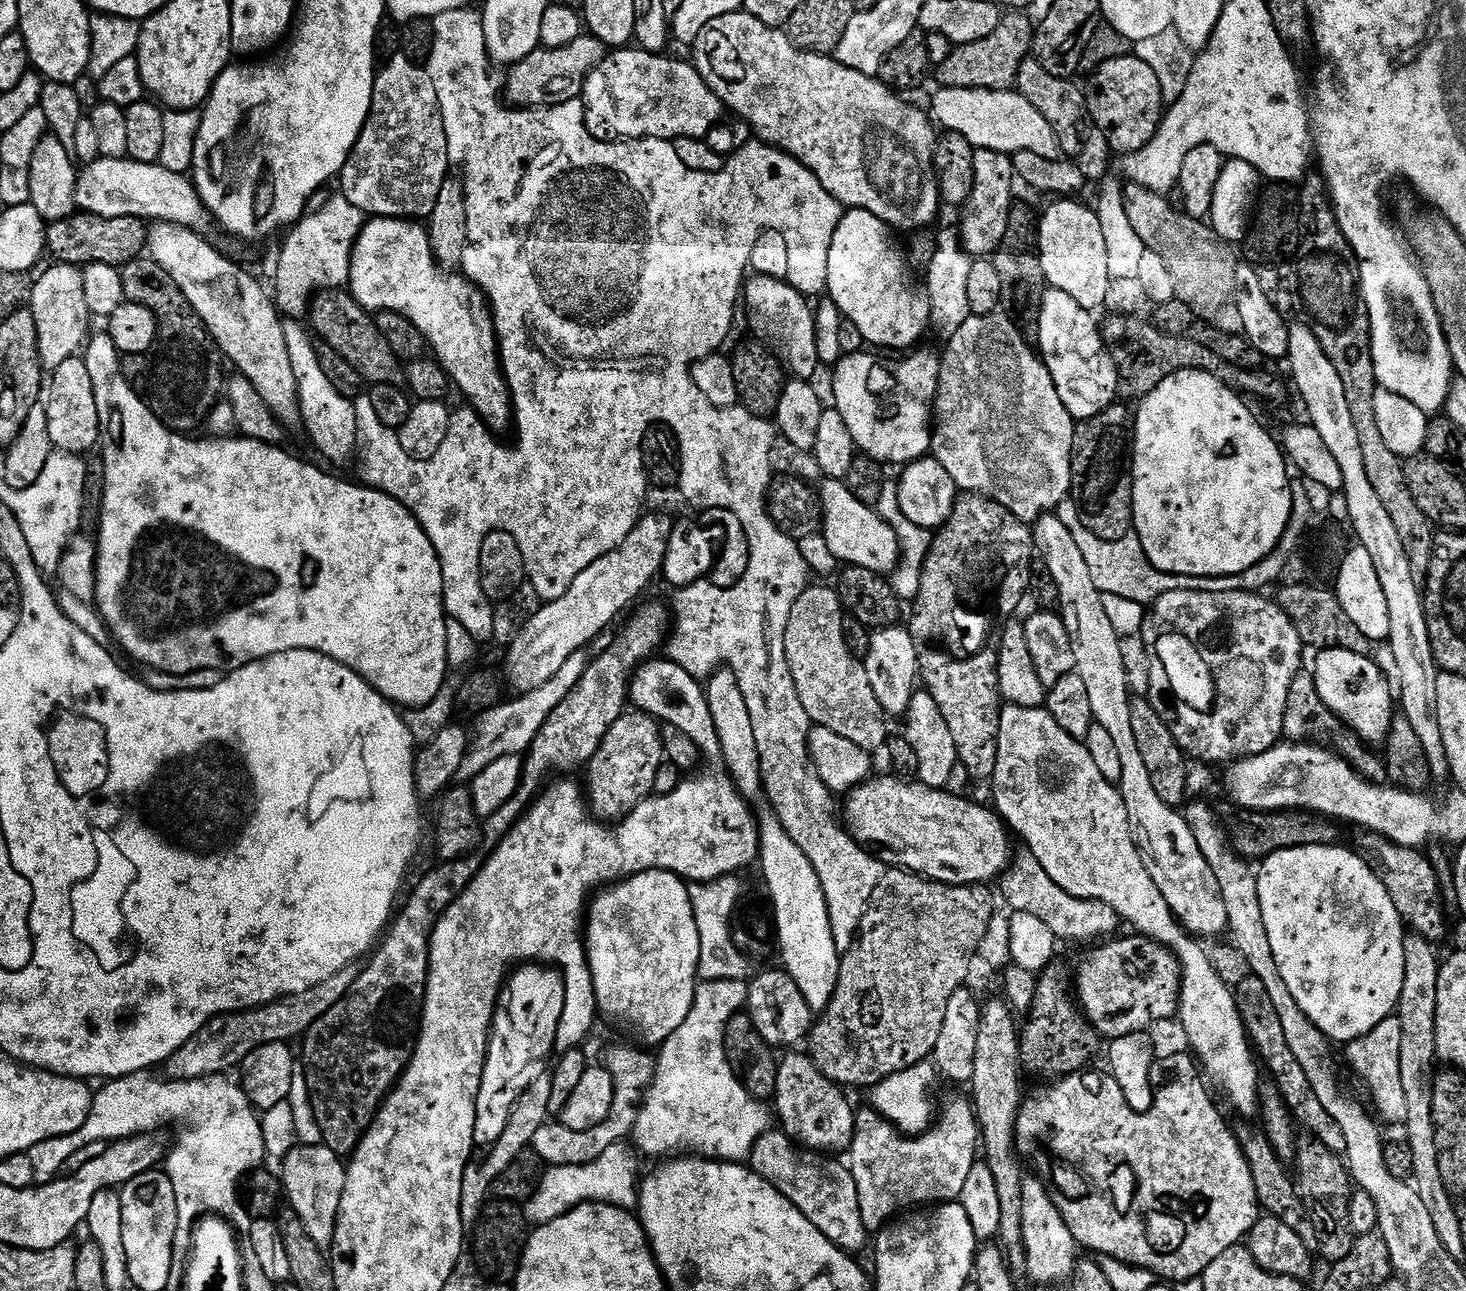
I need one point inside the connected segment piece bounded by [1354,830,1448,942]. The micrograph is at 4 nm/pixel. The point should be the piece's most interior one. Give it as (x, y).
(1410, 879)

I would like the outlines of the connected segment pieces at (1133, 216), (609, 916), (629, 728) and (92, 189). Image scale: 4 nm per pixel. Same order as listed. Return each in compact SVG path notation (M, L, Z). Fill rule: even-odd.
M1131 182L1125 183L1122 191L1126 218L1130 218L1130 226L1134 226L1134 234L1138 234L1138 238L1142 238L1145 249L1158 254L1158 258L1162 258L1162 262L1166 262L1166 270L1170 270L1170 278L1174 282L1175 299L1186 302L1190 306L1190 310L1194 310L1194 314L1198 314L1198 318L1202 318L1210 326L1214 326L1226 334L1244 335L1241 311L1238 310L1238 303L1235 301L1234 278L1238 261L1236 261L1235 254L1232 253L1235 252L1233 245L1223 240L1203 219L1196 219L1179 207L1176 209L1168 201L1167 195L1152 192L1148 188L1142 188Z
M639 872L636 876L627 877L603 890L597 891L591 897L586 909L586 947L588 950L588 965L594 982L594 994L596 995L596 1007L599 1015L604 1016L620 1032L633 1036L637 1045L652 1050L664 1044L682 1022L686 1022L686 1014L694 1006L696 997L696 985L700 970L700 939L698 938L698 922L694 918L694 906L688 893L689 885L675 872Z
M625 711L610 726L602 738L598 750L586 764L586 804L591 815L601 822L619 822L629 812L653 795L654 774L660 752L660 732L657 721L646 712Z
M106 156L93 159L88 165L76 178L76 207L81 213L102 218L137 216L145 222L167 222L199 234L207 233L208 207L187 175L166 170L158 162L147 164L131 158Z

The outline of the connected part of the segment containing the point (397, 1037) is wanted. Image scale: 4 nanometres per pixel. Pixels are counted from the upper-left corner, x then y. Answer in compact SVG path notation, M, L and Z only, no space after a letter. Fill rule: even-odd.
M465 855L459 861L460 872L456 872L456 876L444 876L444 862L440 862L432 868L432 872L426 873L413 886L412 893L410 888L407 893L408 901L406 896L386 935L371 953L367 961L368 969L357 975L356 981L344 997L334 1006L330 1006L330 1010L326 1010L326 1014L322 1014L322 1018L318 1018L318 1022L314 1022L314 1026L310 1026L302 1037L304 1060L308 1063L302 1068L302 1080L304 1076L305 1084L303 1087L306 1089L308 1101L312 1104L316 1125L320 1127L321 1141L327 1144L330 1150L341 1154L355 1152L356 1145L364 1137L372 1117L376 1115L376 1109L396 1087L397 1080L412 1059L414 1037L418 1032L418 1017L422 1011L428 976L428 945L432 938L432 927L480 871L481 857L474 855Z

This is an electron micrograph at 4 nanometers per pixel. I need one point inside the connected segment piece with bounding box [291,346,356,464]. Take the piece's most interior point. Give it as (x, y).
(330, 417)

